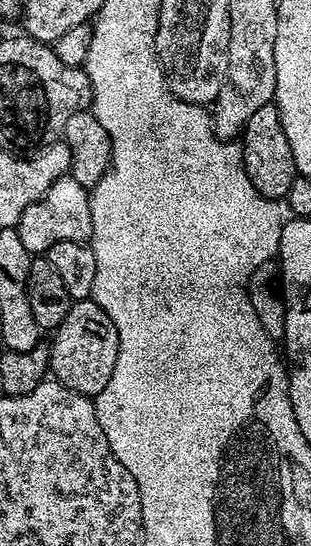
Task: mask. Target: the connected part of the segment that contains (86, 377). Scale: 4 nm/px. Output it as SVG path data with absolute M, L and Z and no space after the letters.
M91 298L72 301L67 318L63 318L52 336L53 344L48 345L52 379L79 394L96 398L103 386L111 382L111 374L115 374L115 358L119 358L119 334L115 330L115 322L107 318L107 310Z

